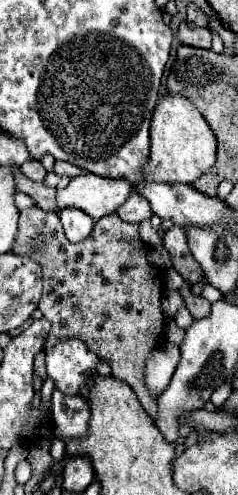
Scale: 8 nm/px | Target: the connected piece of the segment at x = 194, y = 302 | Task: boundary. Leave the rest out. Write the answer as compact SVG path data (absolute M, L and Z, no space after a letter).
M188 293L188 295L184 295L184 303L190 309L190 313L192 313L194 319L208 317L208 313L210 313L210 301L206 301L204 297L198 297L198 295Z

